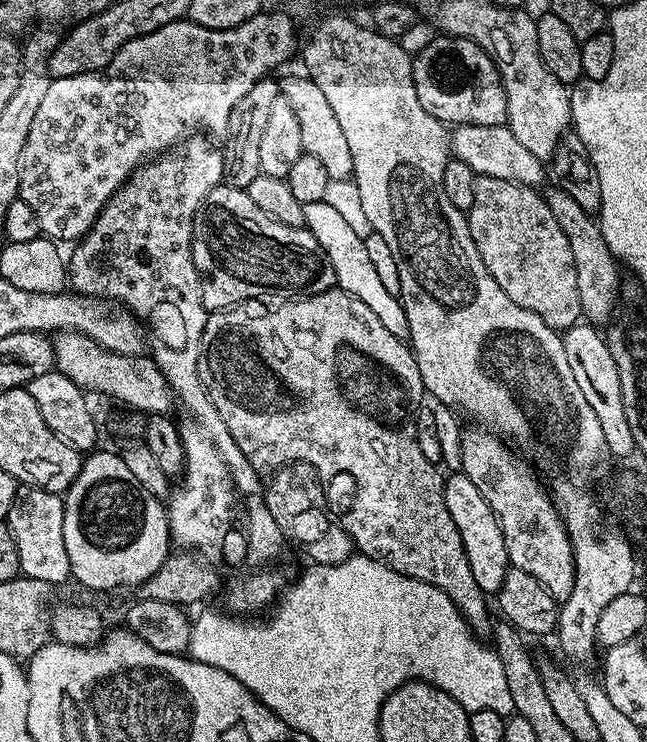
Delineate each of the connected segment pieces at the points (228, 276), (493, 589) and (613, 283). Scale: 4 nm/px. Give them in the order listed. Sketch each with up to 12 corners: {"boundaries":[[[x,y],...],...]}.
{"boundaries":[[[223,182],[192,223],[209,310],[336,284],[318,238]],[[462,470],[445,479],[446,510],[474,582],[499,593],[510,565],[490,502]],[[559,190],[546,199],[578,270],[580,310],[607,323],[618,261],[593,213]]]}

